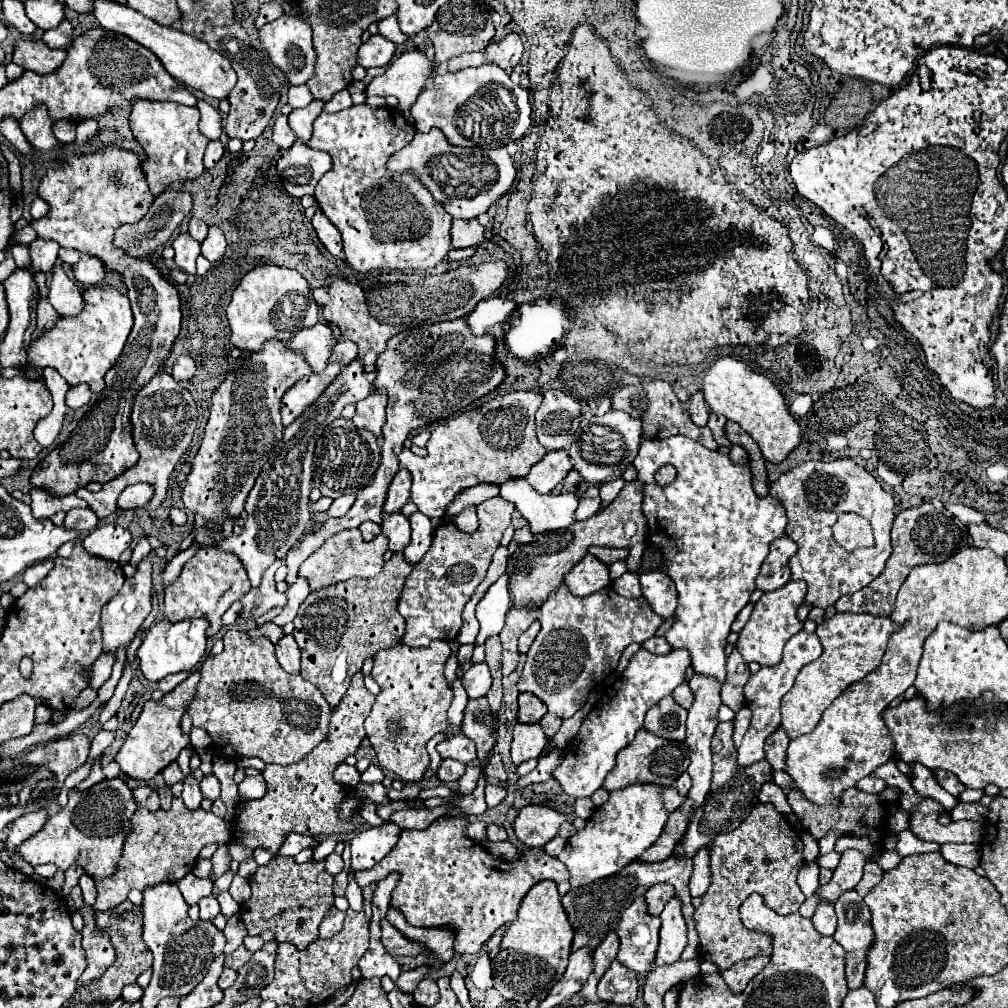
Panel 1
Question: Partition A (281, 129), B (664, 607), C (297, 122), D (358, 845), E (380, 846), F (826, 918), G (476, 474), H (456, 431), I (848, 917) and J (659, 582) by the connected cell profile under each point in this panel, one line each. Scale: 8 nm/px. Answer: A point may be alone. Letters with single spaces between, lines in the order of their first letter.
A
B J
C
D E
F
G H
I

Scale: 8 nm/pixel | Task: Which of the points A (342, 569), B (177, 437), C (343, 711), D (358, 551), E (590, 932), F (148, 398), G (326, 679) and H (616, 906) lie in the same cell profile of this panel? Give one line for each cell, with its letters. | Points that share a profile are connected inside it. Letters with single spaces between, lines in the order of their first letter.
A D
B F
C
E H
G

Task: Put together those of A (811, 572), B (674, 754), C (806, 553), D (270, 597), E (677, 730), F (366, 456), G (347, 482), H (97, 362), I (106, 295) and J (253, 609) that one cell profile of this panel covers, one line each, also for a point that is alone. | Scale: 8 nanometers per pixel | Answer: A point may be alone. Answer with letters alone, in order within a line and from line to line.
A C
B
D J
E
F G
H I

